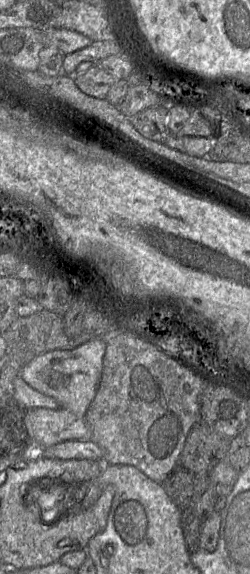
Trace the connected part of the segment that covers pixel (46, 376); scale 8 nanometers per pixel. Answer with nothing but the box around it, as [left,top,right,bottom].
[19,338,106,418]

